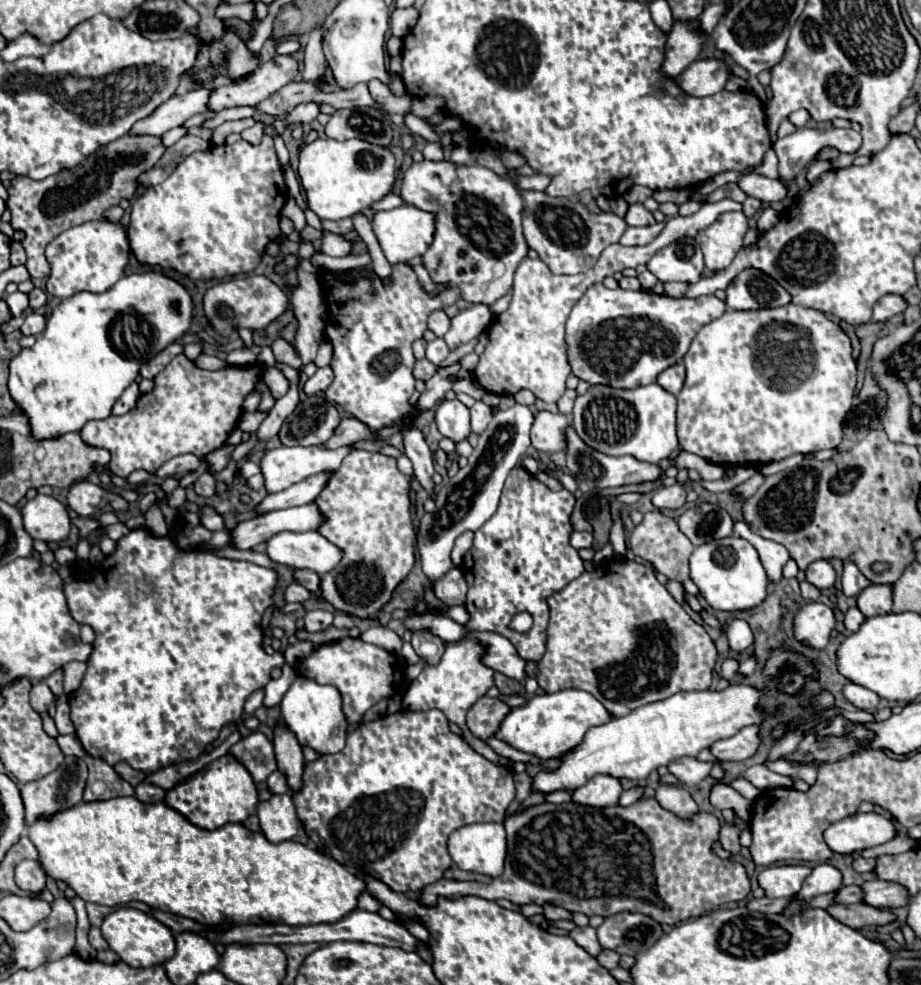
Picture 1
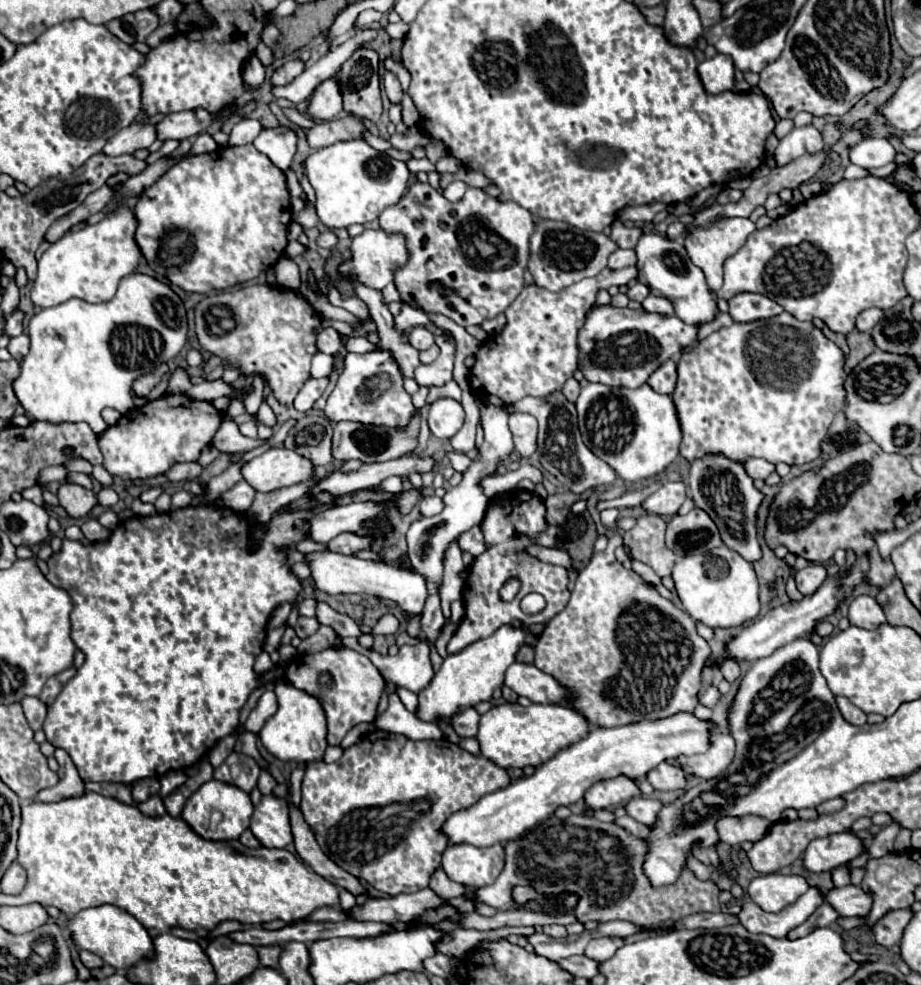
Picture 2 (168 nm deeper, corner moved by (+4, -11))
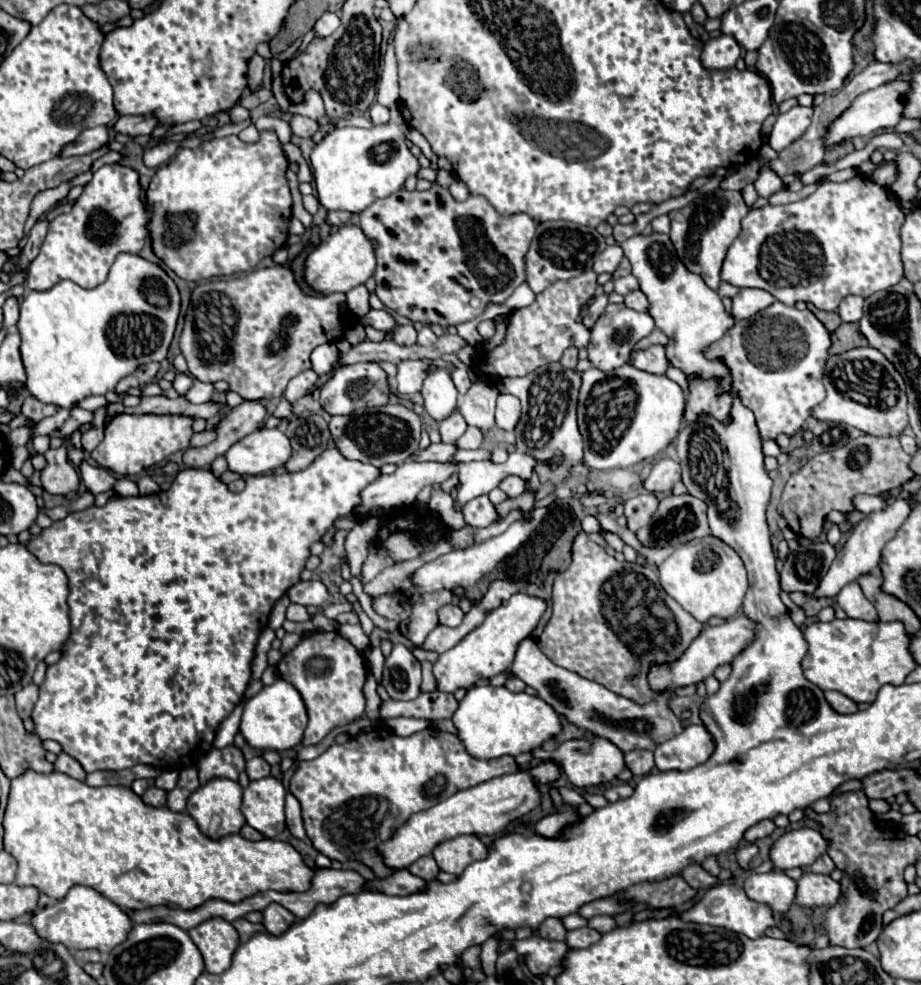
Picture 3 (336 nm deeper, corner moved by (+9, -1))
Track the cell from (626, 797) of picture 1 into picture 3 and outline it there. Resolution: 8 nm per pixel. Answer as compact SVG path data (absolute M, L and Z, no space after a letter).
M560 788L560 796L562 796L564 804L568 804L568 806L578 806L578 804L584 804L584 798L582 798L578 792L570 790L570 788Z

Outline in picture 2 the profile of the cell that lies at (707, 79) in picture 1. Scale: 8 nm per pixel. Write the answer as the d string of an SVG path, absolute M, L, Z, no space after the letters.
M717 54L711 60L703 60L697 66L699 78L703 82L705 92L709 94L721 94L727 90L733 90L733 74L735 74L735 66L733 60L725 54Z

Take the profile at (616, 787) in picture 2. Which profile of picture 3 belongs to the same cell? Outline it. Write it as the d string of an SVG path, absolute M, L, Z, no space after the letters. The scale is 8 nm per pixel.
M588 734L584 738L574 738L574 740L562 742L552 752L552 758L556 762L560 762L560 768L564 770L568 780L574 786L580 786L580 788L606 786L612 780L616 780L616 776L624 770L624 754L622 754L622 750L618 746L614 746L612 742L608 742L606 738L596 738L592 734Z

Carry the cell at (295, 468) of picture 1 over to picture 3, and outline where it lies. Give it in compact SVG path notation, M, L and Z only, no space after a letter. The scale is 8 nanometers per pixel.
M266 428L240 438L224 456L228 468L240 476L256 476L286 464L292 448L278 428Z

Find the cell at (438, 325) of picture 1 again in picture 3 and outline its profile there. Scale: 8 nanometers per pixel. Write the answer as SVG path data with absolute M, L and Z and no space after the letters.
M404 324L404 326L398 326L392 334L392 340L400 346L412 346L416 344L416 330L412 324Z

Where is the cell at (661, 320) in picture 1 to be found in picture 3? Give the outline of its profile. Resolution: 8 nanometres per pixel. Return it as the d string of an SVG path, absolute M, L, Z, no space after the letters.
M608 306L606 314L602 314L592 328L592 336L590 336L590 344L588 344L588 358L596 368L600 368L604 372L614 370L622 364L626 364L632 346L640 338L648 336L652 330L654 330L654 320L648 312L636 312L626 306L612 306L612 308Z

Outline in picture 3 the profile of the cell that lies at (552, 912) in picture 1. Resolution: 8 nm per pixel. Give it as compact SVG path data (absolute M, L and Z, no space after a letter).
M550 918L550 920L546 920L546 922L538 928L538 936L548 938L548 940L564 940L564 936L566 936L566 928L562 926L560 920Z

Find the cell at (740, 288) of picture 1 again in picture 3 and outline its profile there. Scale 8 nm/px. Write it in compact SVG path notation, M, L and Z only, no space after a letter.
M742 288L738 292L738 296L734 296L734 306L732 306L732 314L736 320L744 320L750 318L758 312L762 312L764 308L768 308L774 302L774 296L768 294L766 290L758 290L758 288Z

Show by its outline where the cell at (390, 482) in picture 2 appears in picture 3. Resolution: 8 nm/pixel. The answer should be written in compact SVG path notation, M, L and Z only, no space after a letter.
M336 446L324 450L324 454L320 454L320 458L316 458L316 462L312 462L312 466L308 466L306 470L300 470L300 472L294 472L294 474L288 474L288 472L272 472L272 474L248 476L248 478L246 478L246 488L244 488L242 492L238 492L238 494L230 492L230 490L226 488L226 484L222 484L210 470L186 468L186 470L180 470L180 472L176 474L172 486L170 486L166 492L158 492L158 494L150 494L150 496L126 496L126 498L124 498L124 496L116 496L116 498L108 500L108 504L102 506L102 508L90 506L90 508L82 510L82 512L68 514L66 518L62 518L62 520L58 520L58 522L52 522L52 526L44 528L38 536L30 536L30 540L26 542L26 548L28 548L42 564L58 564L58 566L66 572L66 576L68 576L68 580L70 580L68 606L70 606L70 628L72 628L68 640L66 640L64 646L62 646L62 658L60 658L56 664L52 664L52 666L46 668L46 680L40 684L38 702L36 702L34 710L32 710L34 732L36 732L42 740L56 740L66 754L70 754L72 758L76 758L76 760L82 764L82 768L84 768L86 772L96 772L96 770L120 772L120 770L132 768L132 766L136 766L136 764L150 764L150 766L154 766L154 768L158 768L158 770L182 770L182 768L188 768L188 766L196 764L200 758L204 758L204 754L208 754L208 750L212 750L212 742L214 742L214 736L216 736L216 730L218 730L220 722L222 722L224 718L228 718L228 714L234 710L236 704L242 704L242 702L244 702L244 692L246 692L248 682L250 682L250 678L252 678L252 660L254 660L254 654L256 654L258 636L260 636L260 632L266 628L270 610L272 610L272 606L276 604L276 600L282 598L282 596L286 594L286 590L300 580L300 572L304 570L306 560L308 560L308 556L310 556L310 544L316 542L316 540L320 540L320 538L324 536L324 532L326 532L328 528L332 528L332 524L334 524L338 518L350 516L350 514L354 512L354 508L360 506L360 492L364 490L364 486L368 486L370 482L374 482L378 476L380 476L380 470L378 470L376 466L372 466L372 464L362 464L362 462L356 462L356 460L348 460L348 458L344 458L344 456L340 454L340 450L336 450Z

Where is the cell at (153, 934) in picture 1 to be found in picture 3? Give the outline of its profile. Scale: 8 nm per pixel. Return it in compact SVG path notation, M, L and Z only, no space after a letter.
M72 886L70 892L42 910L36 910L30 916L30 926L48 942L62 942L68 950L86 950L96 948L100 952L110 952L114 946L126 940L132 922L130 918L108 898L98 894L88 886Z

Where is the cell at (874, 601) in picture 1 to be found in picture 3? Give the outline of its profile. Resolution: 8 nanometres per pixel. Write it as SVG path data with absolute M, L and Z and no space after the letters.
M856 582L844 586L836 594L836 604L848 614L848 618L854 618L854 620L878 620L876 608L866 600L866 596L862 594L862 590L860 590L860 586Z

